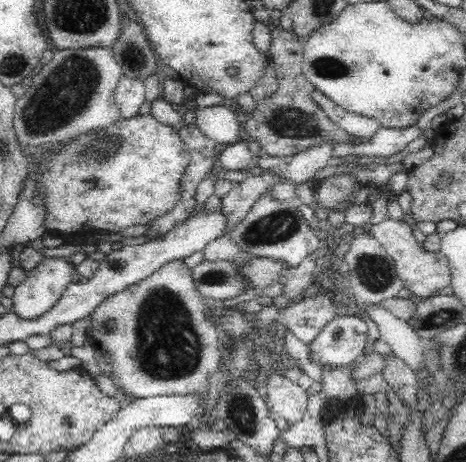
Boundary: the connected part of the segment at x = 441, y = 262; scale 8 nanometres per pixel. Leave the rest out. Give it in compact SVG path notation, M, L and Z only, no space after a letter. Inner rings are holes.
M388 218L377 224L373 224L368 233L372 235L383 247L392 259L395 260L395 267L402 281L403 288L410 292L413 300L424 300L430 296L438 295L438 290L450 286L450 267L448 259L442 253L428 252L422 249L412 235L408 224L402 221L395 221Z

